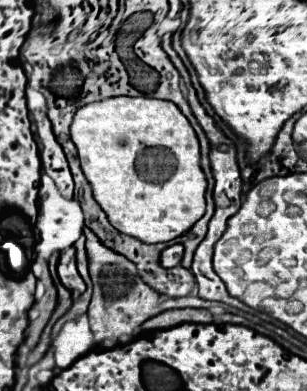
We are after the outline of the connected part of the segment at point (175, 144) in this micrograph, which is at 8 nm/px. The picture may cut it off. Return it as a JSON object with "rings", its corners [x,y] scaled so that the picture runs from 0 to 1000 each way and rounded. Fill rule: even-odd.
{"rings":[[[397,243],[397,248],[358,248],[358,253],[332,253],[332,258],[313,258],[313,263],[287,263],[274,274],[261,274],[241,294],[241,309],[235,309],[235,325],[228,325],[228,350],[254,381],[254,402],[261,402],[261,422],[267,422],[267,437],[287,458],[287,468],[300,473],[300,488],[306,488],[306,509],[319,514],[319,524],[339,535],[339,545],[352,550],[358,570],[371,586],[384,586],[391,596],[410,596],[423,606],[443,606],[469,621],[541,621],[541,616],[560,616],[573,606],[586,606],[593,596],[606,596],[671,540],[671,514],[664,514],[664,494],[671,494],[671,448],[651,427],[651,366],[645,366],[645,350],[619,320],[619,309],[599,299],[599,289],[560,263],[560,258],[534,258],[534,253],[502,253],[502,248],[417,248],[417,243]]]}

